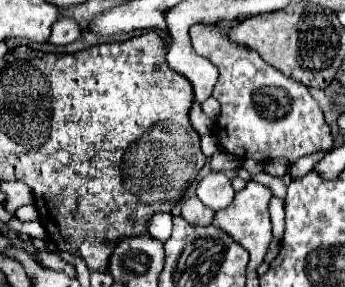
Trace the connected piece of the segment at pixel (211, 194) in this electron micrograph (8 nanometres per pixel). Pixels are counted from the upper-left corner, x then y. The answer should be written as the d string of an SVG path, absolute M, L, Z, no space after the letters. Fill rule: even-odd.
M210 172L204 180L200 180L196 188L196 196L212 210L222 210L232 204L234 188L230 184L228 174L224 172Z

